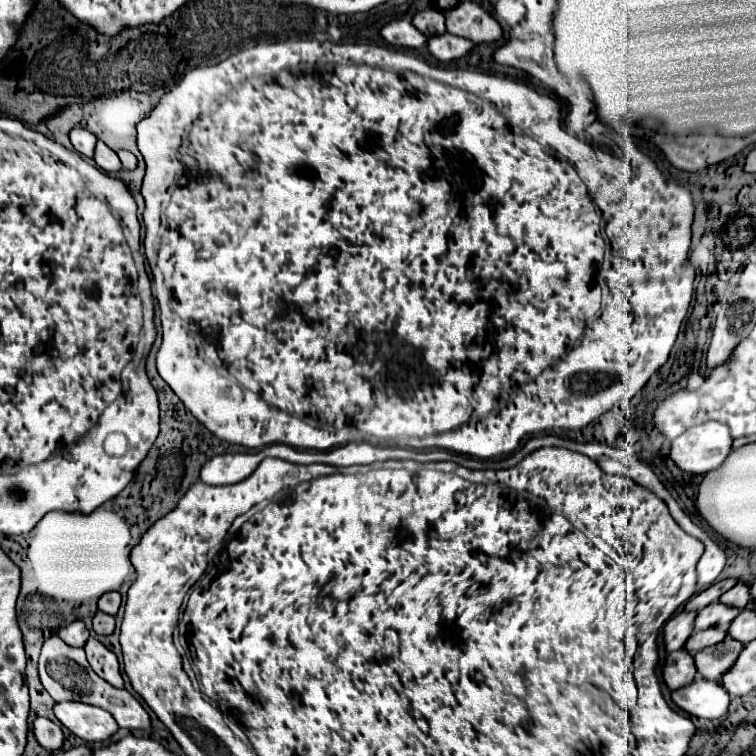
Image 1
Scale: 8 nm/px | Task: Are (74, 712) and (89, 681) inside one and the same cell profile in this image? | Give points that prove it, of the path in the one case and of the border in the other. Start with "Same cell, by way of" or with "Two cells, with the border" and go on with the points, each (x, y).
Two cells, with the border (56, 703), (76, 701), (100, 707), (113, 715), (120, 728)

